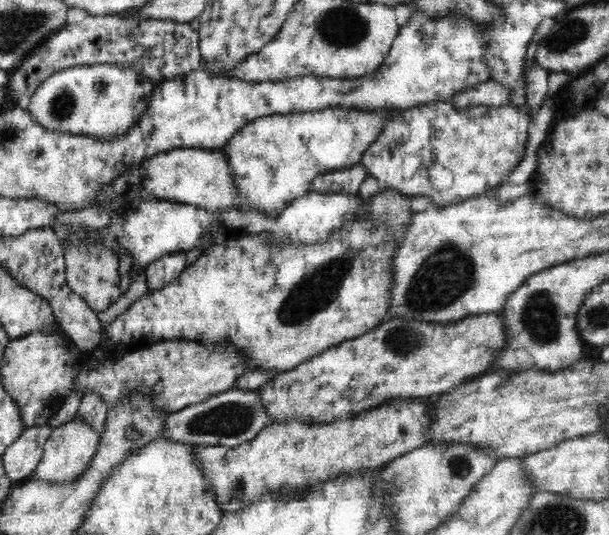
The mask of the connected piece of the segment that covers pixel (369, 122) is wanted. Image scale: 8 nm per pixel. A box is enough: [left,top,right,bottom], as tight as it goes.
[324,106,403,167]

